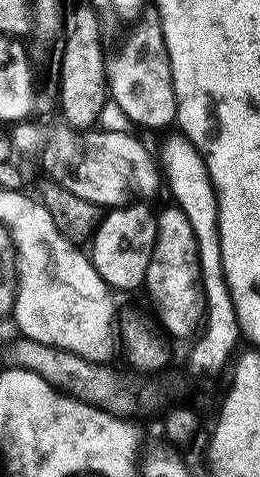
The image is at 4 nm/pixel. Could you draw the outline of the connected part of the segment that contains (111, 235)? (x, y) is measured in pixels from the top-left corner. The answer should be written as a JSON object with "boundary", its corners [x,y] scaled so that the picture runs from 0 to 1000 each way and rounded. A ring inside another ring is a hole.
{"boundary":[[[496,423],[427,438],[350,488],[346,543],[377,574],[431,608],[465,604],[469,610],[492,612],[504,604],[542,602],[554,595],[554,577],[577,558],[577,541],[600,505],[604,457],[604,447],[581,444],[554,428],[562,426]]]}

